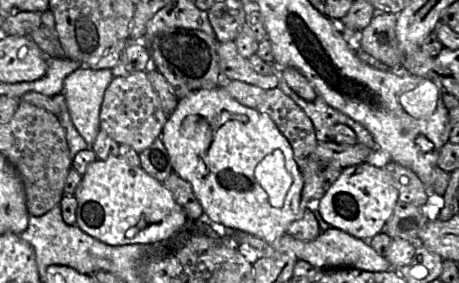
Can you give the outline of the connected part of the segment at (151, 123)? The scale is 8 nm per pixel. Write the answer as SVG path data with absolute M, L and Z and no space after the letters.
M139 71L126 77L117 76L112 79L104 93L100 109L100 129L118 144L129 145L141 153L160 138L168 116L148 80L147 73Z

